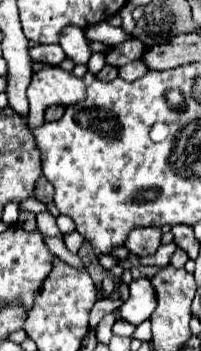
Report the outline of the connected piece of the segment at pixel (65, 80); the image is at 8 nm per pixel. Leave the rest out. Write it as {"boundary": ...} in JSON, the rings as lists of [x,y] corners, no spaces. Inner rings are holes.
{"boundary":[[[45,66],[33,74],[27,88],[29,96],[29,124],[40,126],[44,122],[45,108],[57,102],[79,102],[85,98],[85,84],[81,78],[71,72],[61,70],[59,66]]]}

